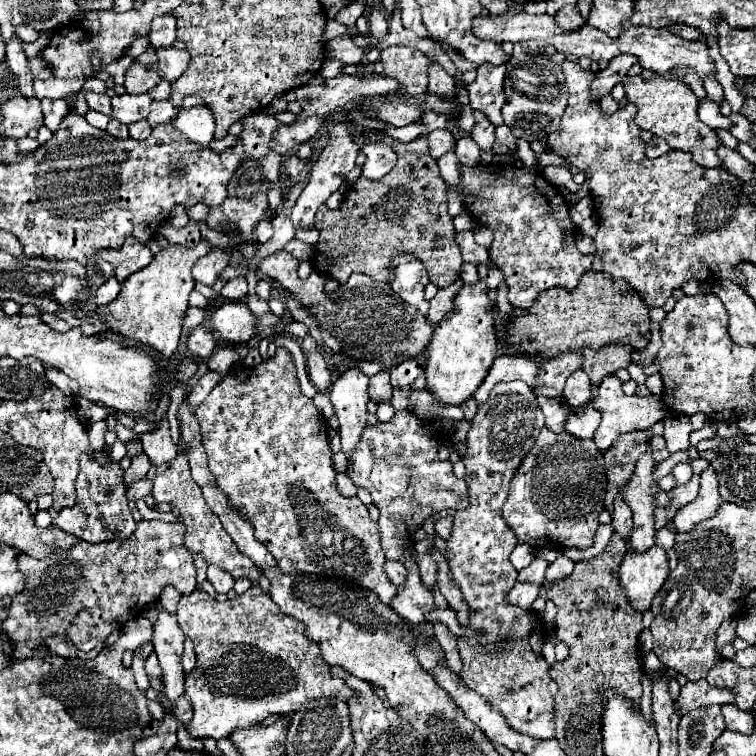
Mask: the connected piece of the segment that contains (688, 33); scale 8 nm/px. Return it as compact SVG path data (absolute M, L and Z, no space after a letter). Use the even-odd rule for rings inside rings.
M674 25L670 29L674 29L674 33L680 35L682 39L700 39L702 37L700 31L696 31L696 27L690 27L690 25Z

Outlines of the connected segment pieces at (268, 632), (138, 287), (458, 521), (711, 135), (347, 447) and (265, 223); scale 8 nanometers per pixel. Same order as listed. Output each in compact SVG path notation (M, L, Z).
M250 587L246 593L222 603L206 591L196 589L190 595L182 595L176 617L184 635L194 641L196 651L196 669L192 669L192 675L186 675L184 681L184 695L190 699L194 713L194 717L184 725L190 737L212 737L218 741L238 727L262 723L268 715L294 713L310 699L338 697L346 701L352 697L352 689L348 689L344 679L330 675L330 665L324 663L320 647L306 637L302 623L296 617L282 613L260 587Z
M200 243L196 247L168 245L166 249L154 255L148 267L136 271L122 283L122 289L114 301L96 309L100 315L98 319L104 321L114 333L144 343L156 349L162 357L170 359L178 349L184 313L188 309L188 295L194 289L190 269L202 255L206 255L208 249L210 249L208 243Z
M508 381L494 385L488 401L478 407L478 413L472 419L472 429L468 431L468 449L464 455L468 507L456 511L454 515L452 533L446 539L446 561L450 565L452 579L460 587L464 603L468 605L468 629L472 629L470 637L458 637L458 651L464 661L460 677L472 691L488 699L486 703L500 711L514 731L536 739L550 739L554 737L554 695L558 691L558 685L548 675L550 665L542 657L544 637L538 635L540 641L536 641L536 633L546 633L546 627L536 611L522 609L506 601L510 581L514 581L518 575L518 571L510 563L510 553L516 547L516 537L510 537L512 533L500 513L500 507L508 495L510 479L516 473L516 465L520 465L520 459L524 459L528 447L532 447L542 427L544 415L536 403L536 395L532 395L530 387L524 381Z
M666 73L666 75L654 75L652 79L642 79L640 75L626 77L622 83L626 87L626 99L636 103L636 107L638 107L634 121L638 123L640 129L648 129L656 137L666 139L666 143L672 149L692 153L694 161L700 163L702 167L720 167L722 165L722 161L718 157L718 147L722 143L720 143L716 131L698 119L696 111L698 111L700 101L684 81L676 79L674 73Z
M362 371L342 373L332 387L328 397L336 409L340 421L342 453L350 459L352 451L360 443L362 431L366 427L366 403L368 403L368 377Z
M262 219L258 225L256 225L256 233L254 233L254 239L264 243L272 237L272 223L268 219Z

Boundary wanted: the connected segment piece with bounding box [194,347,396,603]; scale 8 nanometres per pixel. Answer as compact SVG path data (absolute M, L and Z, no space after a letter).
M278 347L272 359L256 367L240 365L230 369L194 415L200 425L202 445L208 453L208 469L228 497L228 505L252 523L256 539L266 545L284 573L304 571L332 577L334 569L336 575L368 587L380 597L380 601L390 603L392 595L396 595L396 587L384 575L378 523L370 521L368 509L360 501L352 501L338 493L332 451L328 445L328 423L314 407L312 399L300 393L292 355L284 347Z

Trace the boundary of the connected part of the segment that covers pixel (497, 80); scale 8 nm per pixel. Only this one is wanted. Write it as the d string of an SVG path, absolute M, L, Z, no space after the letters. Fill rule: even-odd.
M480 65L478 77L466 89L470 93L470 107L482 111L494 125L502 125L500 107L504 103L506 65Z

